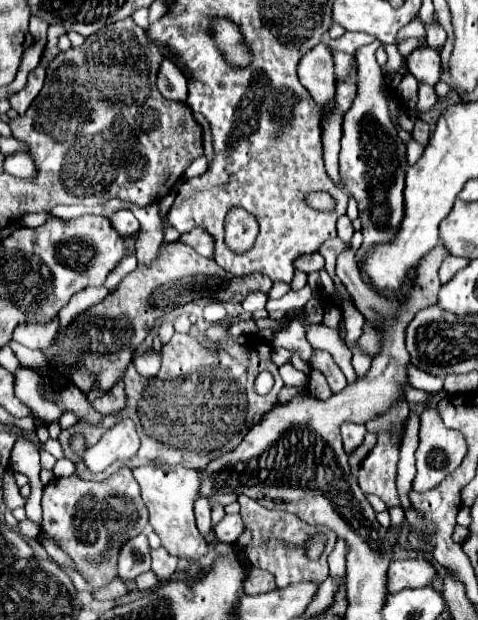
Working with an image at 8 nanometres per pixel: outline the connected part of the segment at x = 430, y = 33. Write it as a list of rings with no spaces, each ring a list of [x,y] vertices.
[[[434,16],[434,20],[430,24],[424,24],[426,28],[426,38],[428,38],[428,46],[436,48],[436,46],[442,46],[446,42],[446,30],[440,26],[438,18]]]

